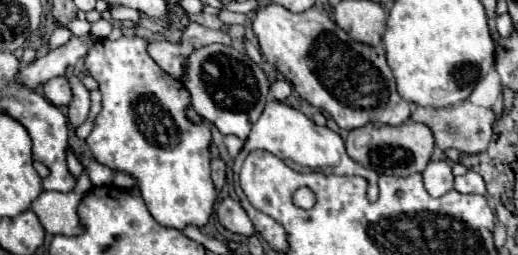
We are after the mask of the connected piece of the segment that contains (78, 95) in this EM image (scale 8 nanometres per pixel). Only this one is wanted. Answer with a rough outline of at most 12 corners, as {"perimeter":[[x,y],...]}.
{"perimeter":[[73,66],[63,76],[69,80],[73,100],[69,122],[79,126],[89,114],[89,90],[75,76]]}

